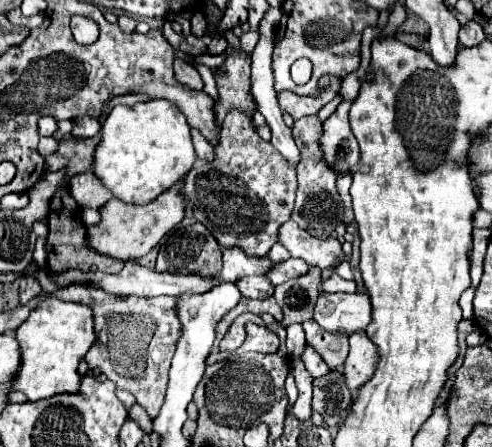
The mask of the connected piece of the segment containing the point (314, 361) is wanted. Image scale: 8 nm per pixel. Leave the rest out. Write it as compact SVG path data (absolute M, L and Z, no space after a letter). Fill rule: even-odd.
M307 345L305 347L305 353L303 353L303 357L301 357L301 361L305 363L305 369L309 371L309 375L313 377L313 379L319 379L319 377L323 377L323 375L327 375L331 369L321 361L321 357Z

